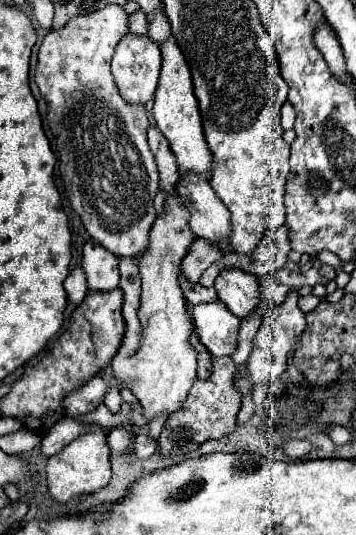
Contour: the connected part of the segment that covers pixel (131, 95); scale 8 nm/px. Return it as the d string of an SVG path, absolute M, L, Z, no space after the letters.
M128 33L120 45L116 47L116 53L112 57L112 73L116 79L116 85L120 89L120 95L128 103L140 103L146 105L150 99L154 99L158 75L160 75L160 47L158 43L150 41L146 35L132 35Z

